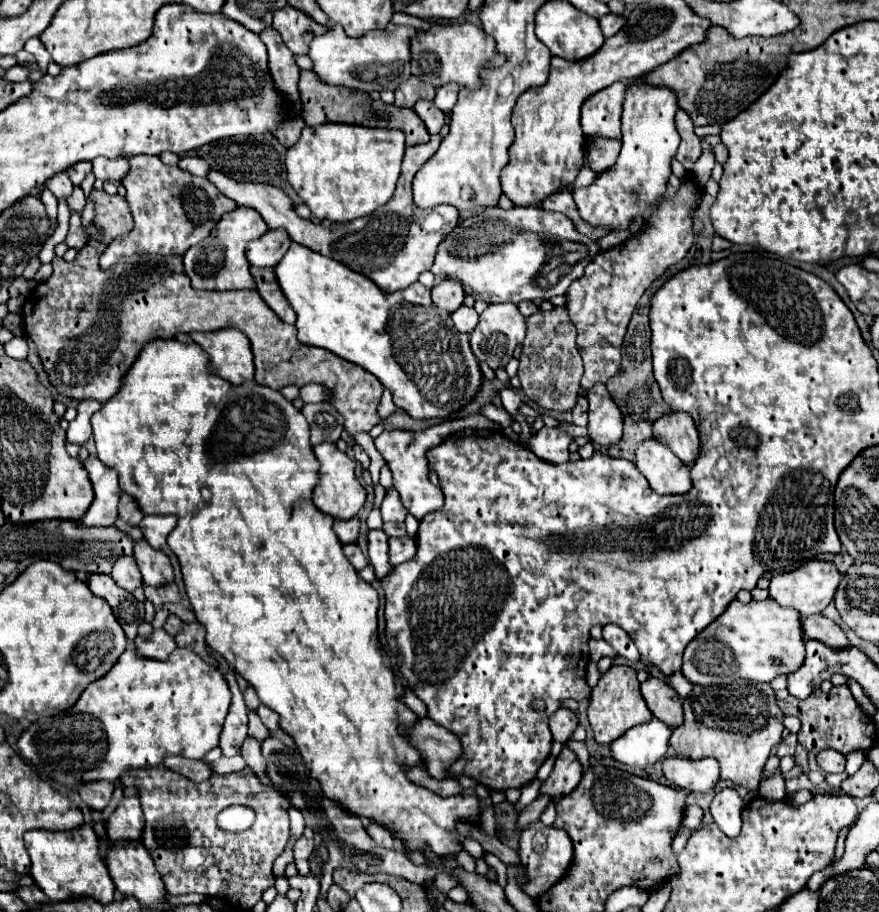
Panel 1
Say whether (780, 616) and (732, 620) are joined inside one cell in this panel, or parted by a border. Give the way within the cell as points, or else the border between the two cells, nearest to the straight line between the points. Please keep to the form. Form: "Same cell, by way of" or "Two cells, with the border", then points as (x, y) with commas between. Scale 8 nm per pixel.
Same cell, by way of (758, 625)

